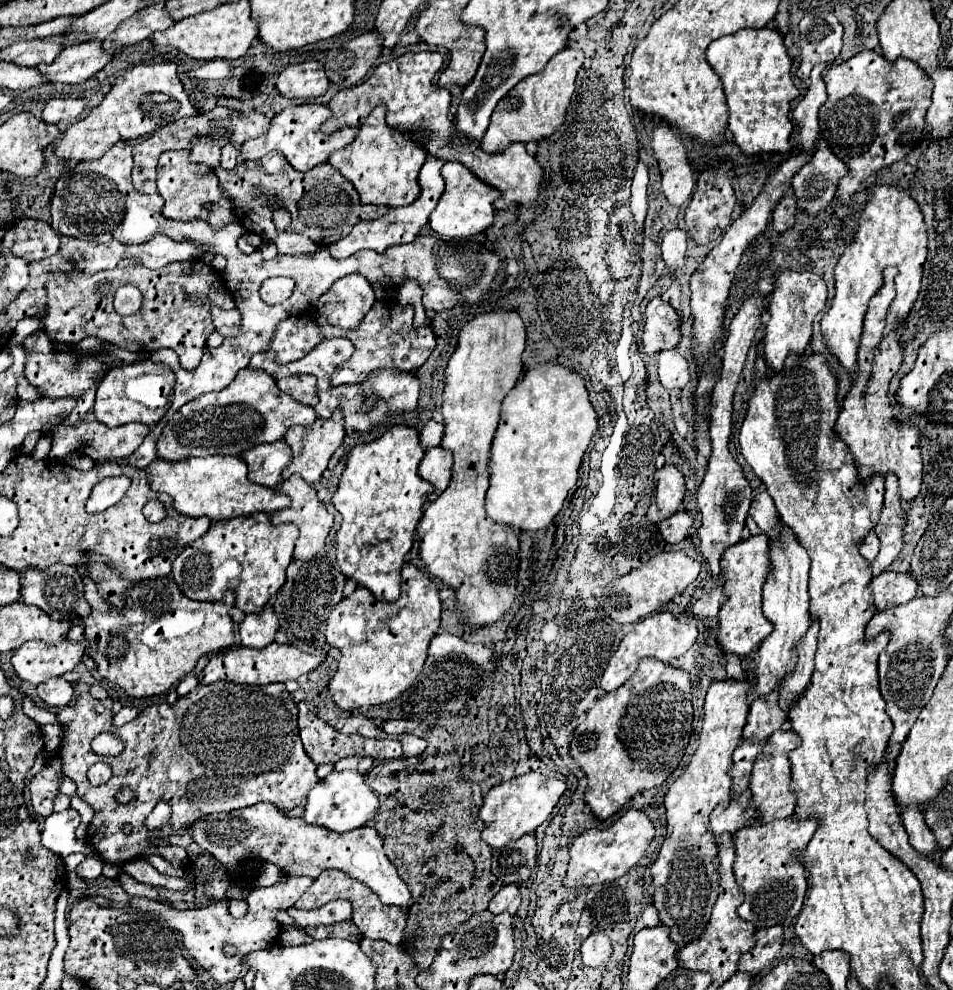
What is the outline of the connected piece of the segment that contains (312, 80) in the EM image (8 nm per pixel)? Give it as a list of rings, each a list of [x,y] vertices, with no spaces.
[[[317,61],[289,65],[279,73],[277,89],[283,97],[297,97],[297,99],[311,99],[319,97],[327,91],[329,81],[325,77],[323,67]]]

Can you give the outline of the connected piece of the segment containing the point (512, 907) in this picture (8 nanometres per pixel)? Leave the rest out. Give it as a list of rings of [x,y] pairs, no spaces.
[[[505,885],[505,887],[501,887],[501,891],[489,901],[489,911],[491,911],[493,915],[499,915],[499,913],[503,913],[503,911],[509,911],[511,915],[515,915],[519,903],[521,903],[521,895],[519,895],[517,885]]]

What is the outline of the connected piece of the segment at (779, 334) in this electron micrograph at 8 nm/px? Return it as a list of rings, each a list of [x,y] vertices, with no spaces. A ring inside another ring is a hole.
[[[775,271],[775,289],[769,299],[767,311],[771,313],[771,319],[765,327],[763,337],[763,359],[769,363],[769,367],[777,373],[783,369],[785,359],[791,353],[803,355],[805,347],[811,341],[811,325],[819,311],[827,305],[827,285],[825,281],[809,271]]]

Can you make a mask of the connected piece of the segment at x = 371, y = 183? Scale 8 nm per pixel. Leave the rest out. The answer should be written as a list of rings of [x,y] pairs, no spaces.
[[[383,103],[377,105],[371,111],[371,115],[365,119],[365,123],[359,127],[355,141],[345,149],[335,151],[329,163],[345,179],[353,183],[363,203],[401,207],[401,205],[413,203],[421,193],[421,187],[417,183],[417,173],[427,153],[423,147],[419,147],[417,141],[413,141],[407,135],[407,131],[387,125],[385,115],[387,115],[387,107]]]

